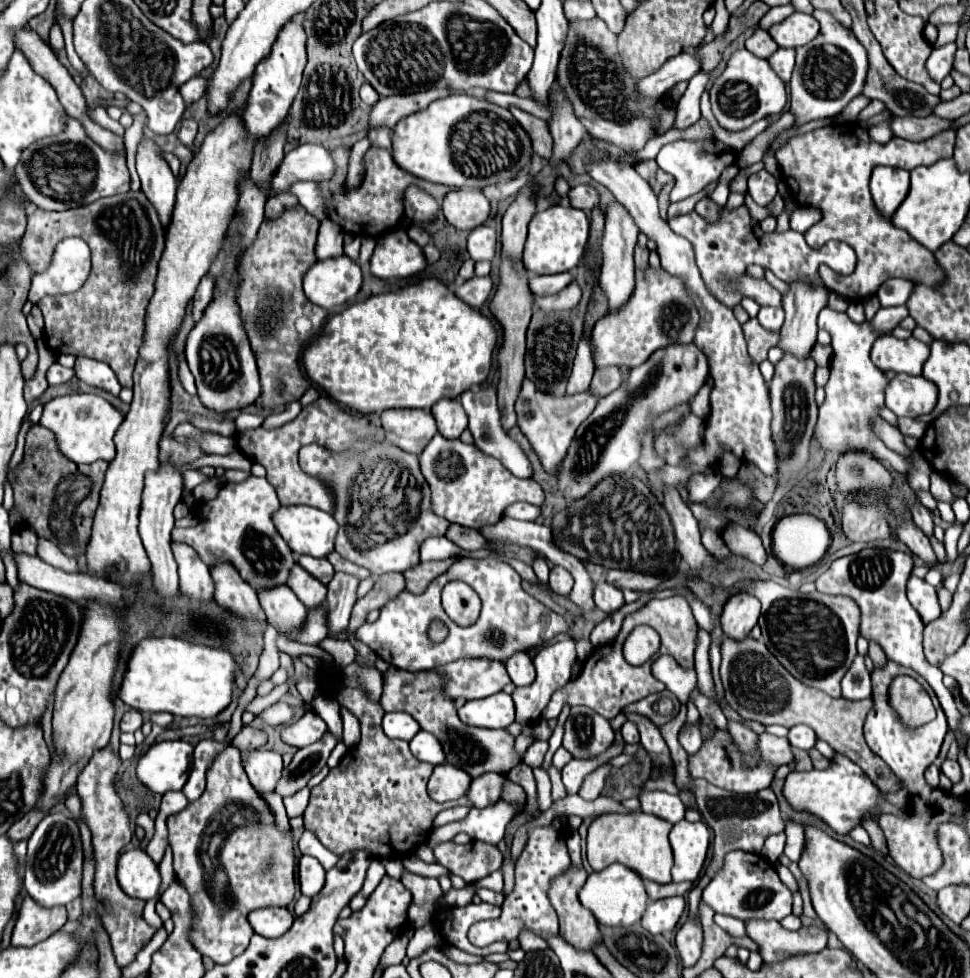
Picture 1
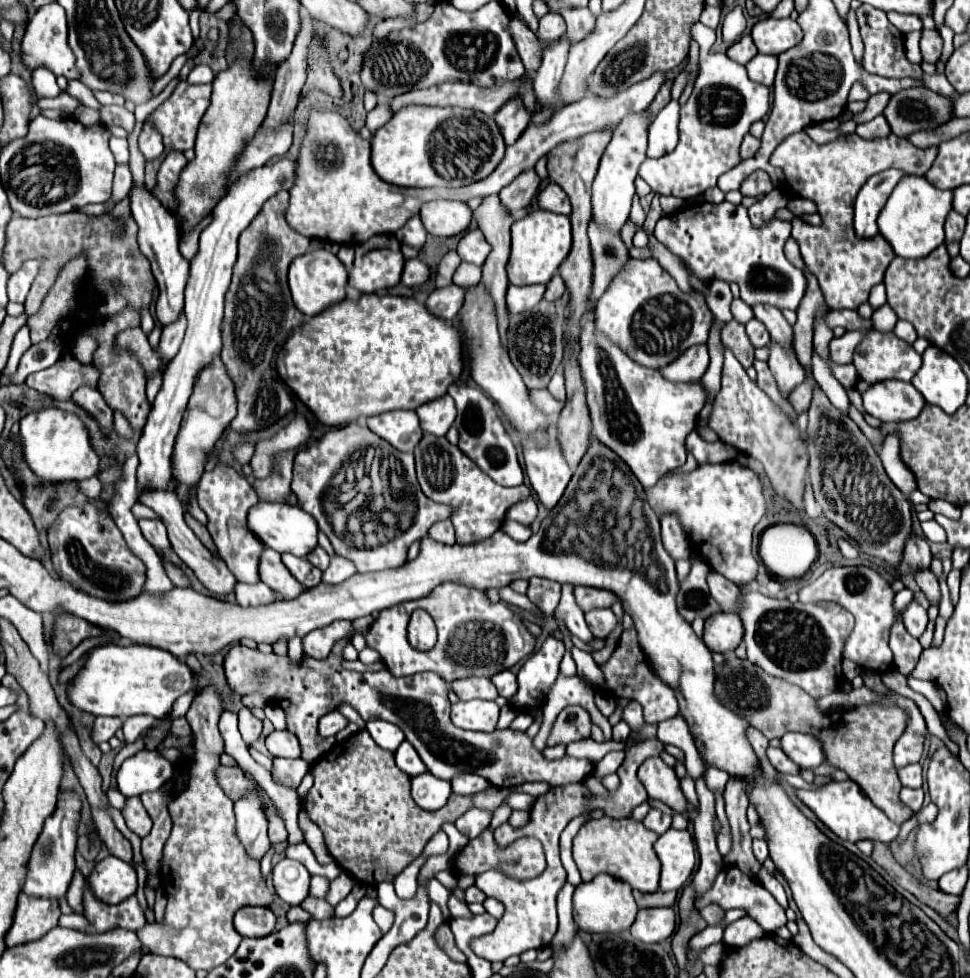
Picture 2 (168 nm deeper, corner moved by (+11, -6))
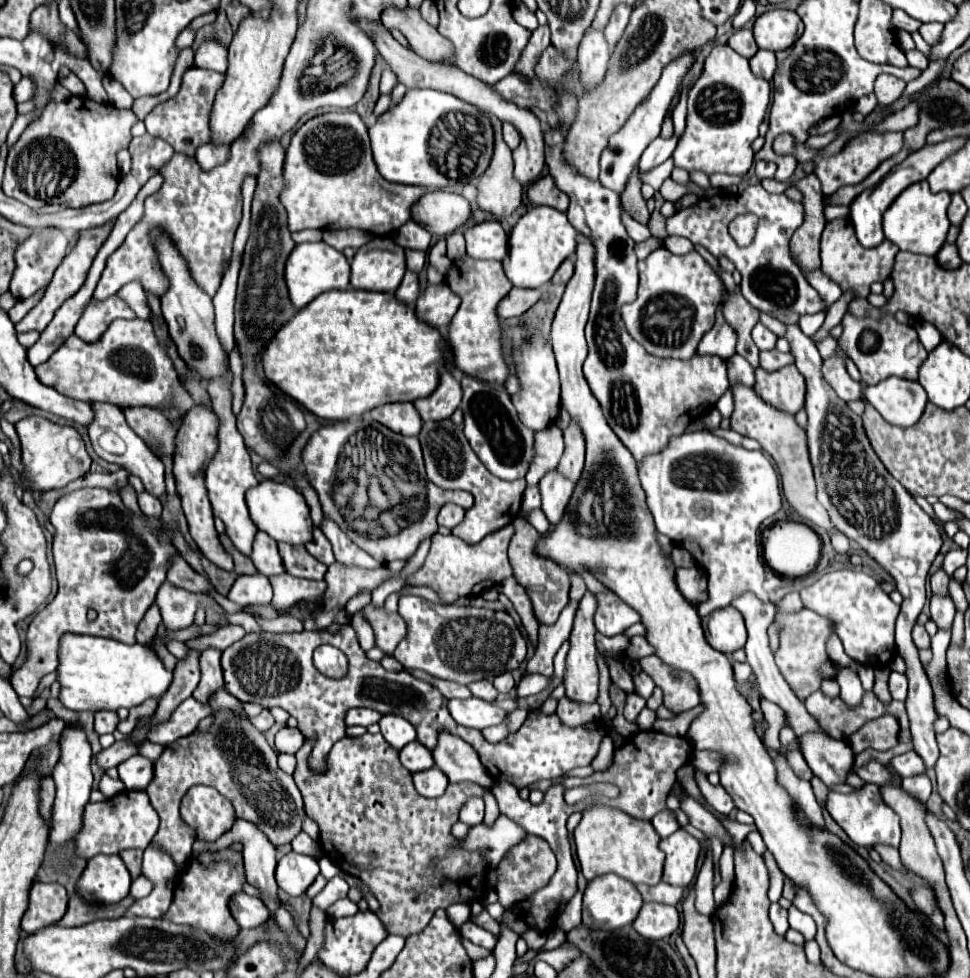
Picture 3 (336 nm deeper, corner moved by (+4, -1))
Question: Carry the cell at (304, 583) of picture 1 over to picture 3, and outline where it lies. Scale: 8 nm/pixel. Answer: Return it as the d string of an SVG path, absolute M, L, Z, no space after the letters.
M262 531L256 533L250 559L252 559L254 567L258 569L258 573L262 573L266 577L286 573L278 547L276 547L276 541L272 537L268 537L268 533L262 533Z

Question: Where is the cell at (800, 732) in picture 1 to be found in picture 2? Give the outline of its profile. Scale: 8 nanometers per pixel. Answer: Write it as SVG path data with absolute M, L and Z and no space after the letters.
M787 732L781 738L781 748L803 770L815 768L815 766L819 766L825 760L819 742L815 742L815 738L809 736L809 734Z

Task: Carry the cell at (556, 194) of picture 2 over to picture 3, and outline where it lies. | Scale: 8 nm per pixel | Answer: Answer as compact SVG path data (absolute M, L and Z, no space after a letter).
M550 175L538 177L534 183L530 183L530 187L526 189L526 195L528 195L532 205L548 205L548 207L554 207L558 211L568 209L568 195L562 193L554 185L554 179Z

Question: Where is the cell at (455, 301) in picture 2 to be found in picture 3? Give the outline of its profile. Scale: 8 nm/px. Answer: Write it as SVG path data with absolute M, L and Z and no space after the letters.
M440 283L426 287L426 291L418 297L414 311L418 311L420 321L442 331L458 311L458 305L460 297L454 295L446 283Z

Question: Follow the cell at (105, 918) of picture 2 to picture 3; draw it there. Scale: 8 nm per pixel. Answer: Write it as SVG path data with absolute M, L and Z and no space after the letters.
M140 875L140 877L134 881L134 885L132 885L132 895L134 895L136 899L140 899L140 897L146 897L152 889L154 889L154 883L152 883L148 877Z

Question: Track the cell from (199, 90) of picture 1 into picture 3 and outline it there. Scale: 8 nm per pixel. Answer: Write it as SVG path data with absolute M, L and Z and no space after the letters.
M210 37L210 39L200 43L200 47L196 51L194 65L202 67L202 69L212 69L212 71L224 73L228 67L226 57L228 57L226 45L222 45L222 41L218 37Z

